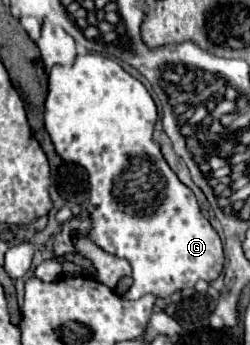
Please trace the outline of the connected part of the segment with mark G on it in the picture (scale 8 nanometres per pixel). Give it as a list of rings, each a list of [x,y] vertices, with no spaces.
[[[98,53],[78,55],[72,67],[56,65],[50,71],[44,123],[56,147],[56,153],[64,161],[78,163],[88,173],[88,213],[92,219],[92,229],[86,237],[102,251],[126,259],[132,267],[134,283],[124,297],[140,299],[146,293],[168,297],[186,287],[194,287],[198,279],[212,283],[220,275],[224,263],[220,237],[210,221],[200,213],[192,189],[188,189],[176,177],[176,173],[164,161],[160,145],[156,145],[156,141],[152,139],[156,105],[148,89],[138,79],[126,73],[110,57]]]

